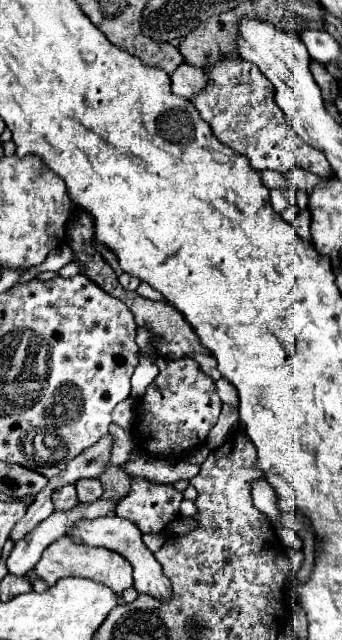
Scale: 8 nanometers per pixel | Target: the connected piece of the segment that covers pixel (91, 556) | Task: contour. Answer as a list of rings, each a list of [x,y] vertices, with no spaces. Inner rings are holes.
[[[62,536],[60,540],[52,542],[42,552],[42,558],[34,566],[34,572],[36,572],[36,576],[40,580],[48,582],[48,586],[52,586],[56,580],[66,578],[66,576],[90,578],[94,582],[106,584],[116,594],[122,594],[122,590],[132,586],[132,566],[128,564],[128,560],[120,558],[120,554],[116,554],[116,552],[112,552],[108,548],[92,548],[92,546],[84,546],[82,542],[74,542],[72,536]]]

